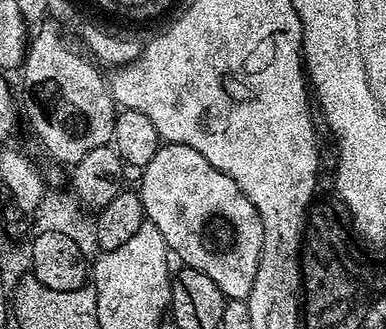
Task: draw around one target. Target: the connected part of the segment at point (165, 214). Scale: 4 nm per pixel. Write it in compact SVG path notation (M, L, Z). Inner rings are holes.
M162 143L140 176L139 195L148 223L155 225L159 234L163 234L170 253L176 259L178 256L184 267L207 274L207 278L211 278L211 282L215 282L215 286L219 286L221 293L229 300L248 301L251 286L255 282L255 270L259 270L263 222L243 190L235 186L230 176L215 170L215 166L211 166L211 162L207 162L199 150L191 150L191 146L182 144Z

